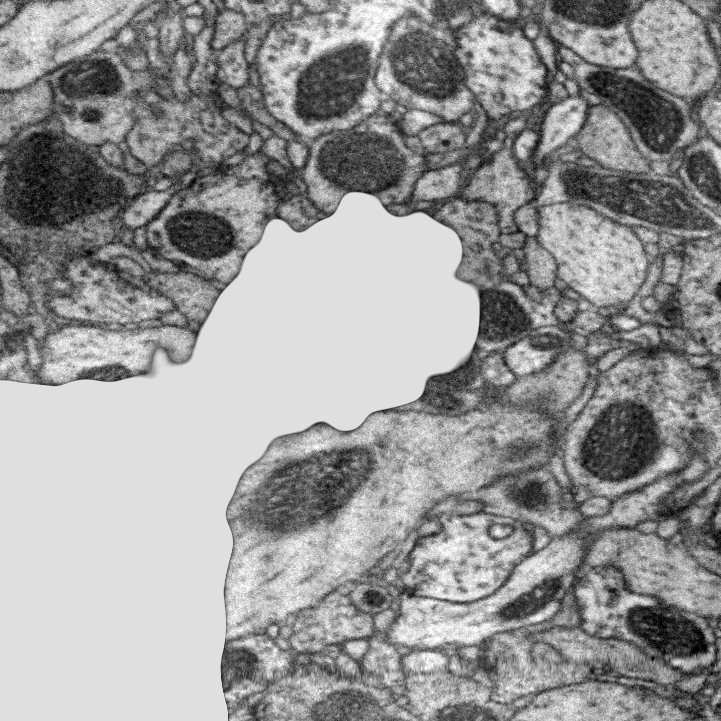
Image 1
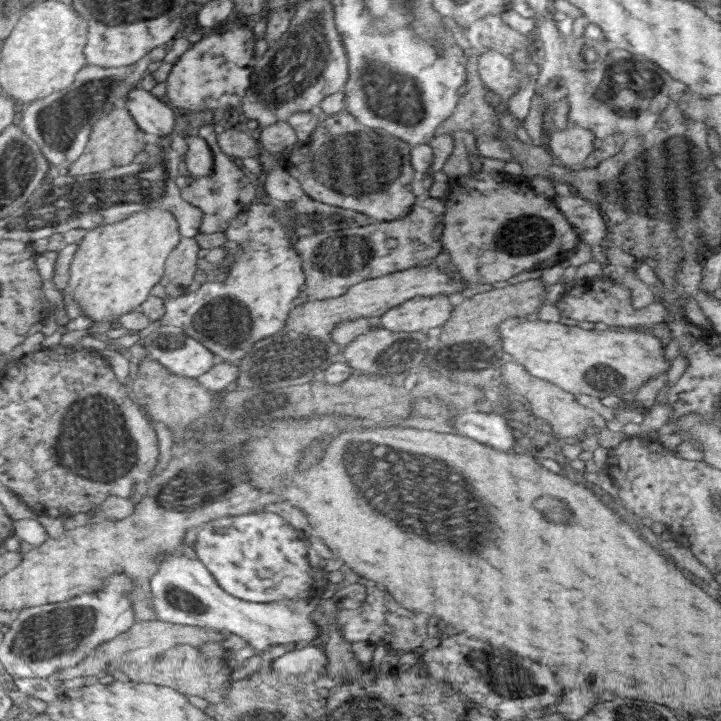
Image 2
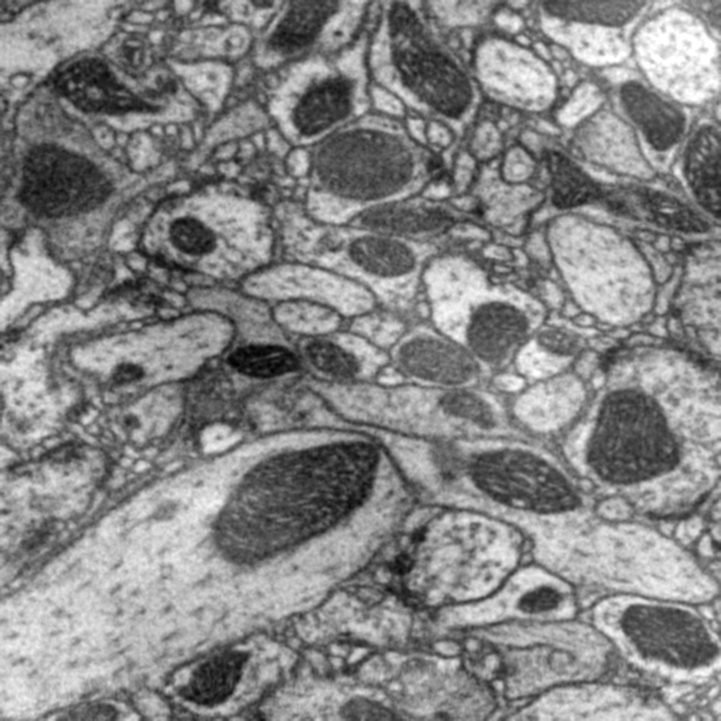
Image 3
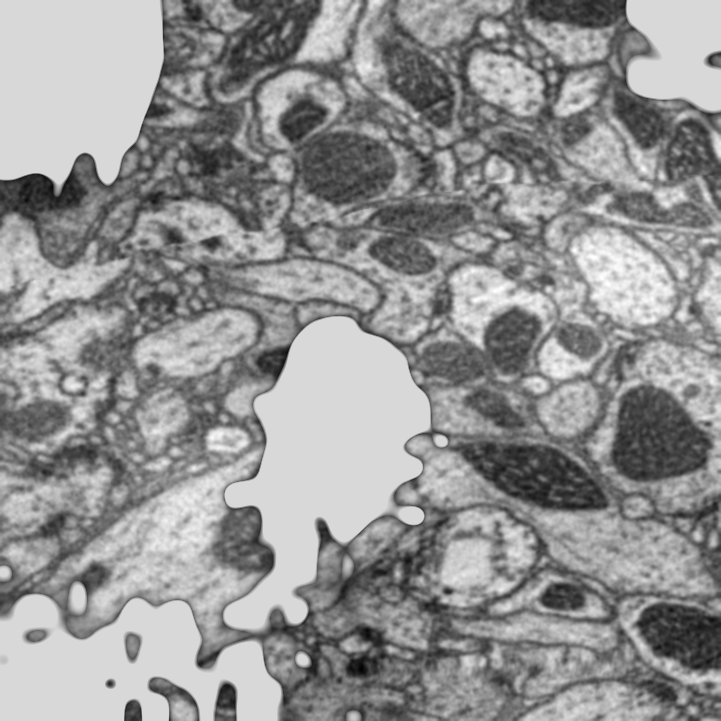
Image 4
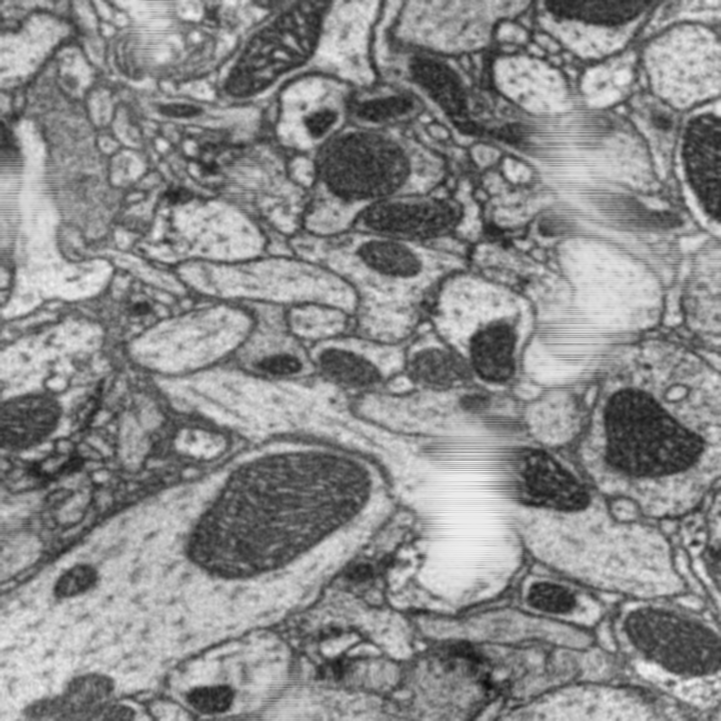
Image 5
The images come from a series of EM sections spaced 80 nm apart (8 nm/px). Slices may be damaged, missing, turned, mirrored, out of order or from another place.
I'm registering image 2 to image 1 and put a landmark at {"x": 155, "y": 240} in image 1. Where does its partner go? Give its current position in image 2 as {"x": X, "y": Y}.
{"x": 565, "y": 240}

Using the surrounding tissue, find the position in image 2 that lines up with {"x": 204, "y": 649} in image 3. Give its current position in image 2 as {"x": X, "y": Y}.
{"x": 516, "y": 649}

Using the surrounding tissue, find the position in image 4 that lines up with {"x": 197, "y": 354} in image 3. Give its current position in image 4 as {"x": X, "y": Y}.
{"x": 214, "y": 352}

